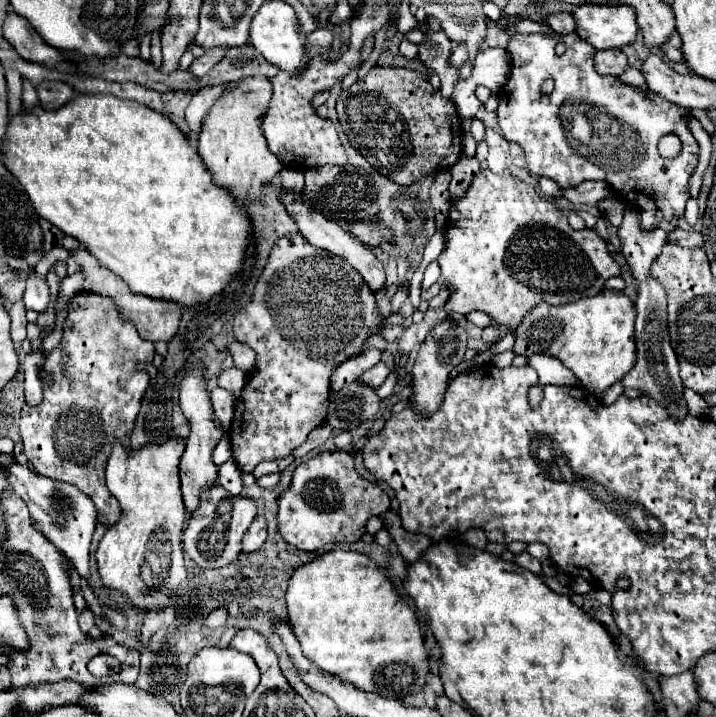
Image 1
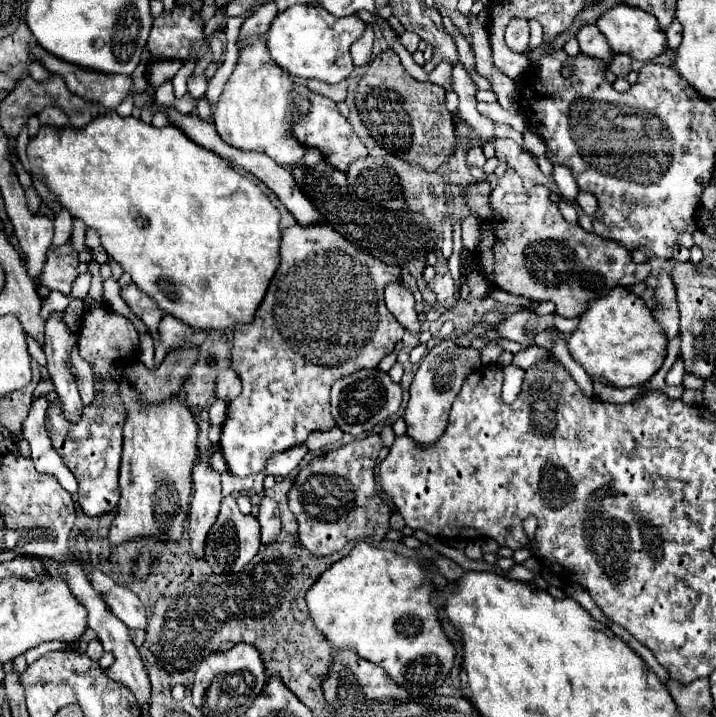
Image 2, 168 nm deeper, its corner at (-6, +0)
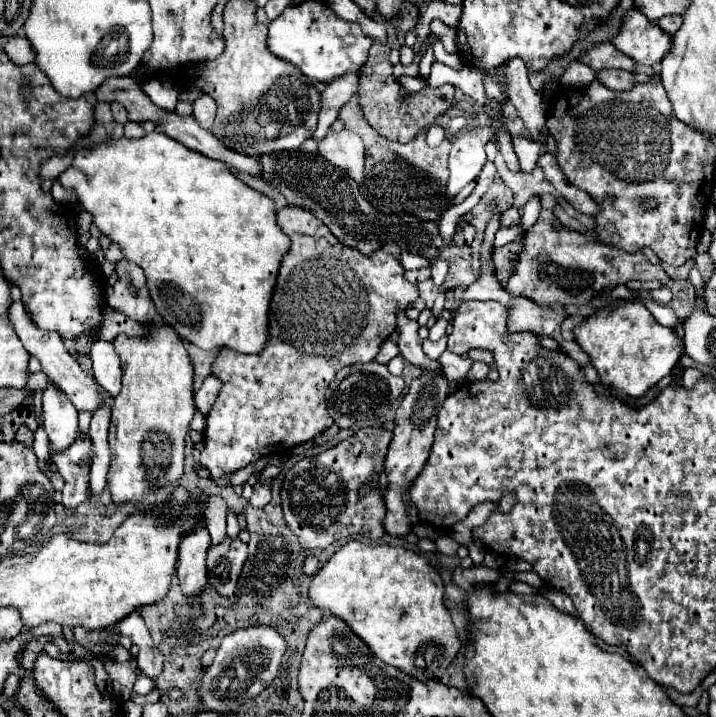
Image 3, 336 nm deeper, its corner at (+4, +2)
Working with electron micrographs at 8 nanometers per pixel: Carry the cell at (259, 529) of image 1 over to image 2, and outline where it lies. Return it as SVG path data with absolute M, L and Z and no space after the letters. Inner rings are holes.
M264 497L260 501L260 513L258 513L258 523L260 523L260 537L262 545L268 545L276 541L280 533L280 515L278 515L278 505L274 499Z

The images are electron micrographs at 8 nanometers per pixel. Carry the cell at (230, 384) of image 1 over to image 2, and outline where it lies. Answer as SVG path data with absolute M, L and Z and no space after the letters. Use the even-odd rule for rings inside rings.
M232 369L220 371L216 377L216 397L232 401L236 399L236 395L240 395L240 379L236 377L236 373L232 373Z

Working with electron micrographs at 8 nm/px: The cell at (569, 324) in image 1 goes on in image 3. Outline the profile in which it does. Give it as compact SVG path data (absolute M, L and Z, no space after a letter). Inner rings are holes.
M626 301L600 309L574 327L574 341L590 357L600 383L630 397L642 397L652 385L666 377L682 355L680 339L670 327L662 327L642 301Z

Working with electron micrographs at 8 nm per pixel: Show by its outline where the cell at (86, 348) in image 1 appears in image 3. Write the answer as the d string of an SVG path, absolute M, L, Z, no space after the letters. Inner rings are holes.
M78 433L74 443L60 453L54 453L54 463L66 485L62 489L62 505L76 509L90 501L90 435Z

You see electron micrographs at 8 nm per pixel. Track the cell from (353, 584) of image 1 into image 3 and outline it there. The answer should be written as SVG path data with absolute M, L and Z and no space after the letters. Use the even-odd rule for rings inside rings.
M350 541L340 547L332 559L314 575L308 595L314 607L318 607L324 615L342 619L368 645L376 659L404 671L422 683L438 681L460 649L458 633L444 605L444 583L430 567L430 563L410 549L388 545L370 547L358 541Z

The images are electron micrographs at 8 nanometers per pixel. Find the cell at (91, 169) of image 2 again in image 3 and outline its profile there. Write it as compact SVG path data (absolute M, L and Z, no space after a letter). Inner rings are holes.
M152 131L140 139L120 137L120 139L106 139L102 143L96 143L94 147L80 147L74 153L72 167L68 167L64 173L60 173L58 181L62 183L64 189L72 189L76 193L82 209L92 215L92 223L100 229L102 235L106 235L112 243L116 243L122 249L124 259L140 265L146 271L146 283L150 287L150 297L152 297L154 305L158 307L156 311L158 311L162 323L172 327L176 333L180 333L182 339L198 345L200 349L230 347L238 353L260 353L262 351L262 347L266 343L266 333L268 333L266 331L266 327L268 327L268 323L266 323L268 321L268 303L270 303L272 289L276 283L280 259L290 247L290 239L276 225L274 203L270 197L254 191L252 187L242 183L236 175L230 173L230 169L222 161L214 161L214 159L204 157L196 151L190 151L188 147L184 147L182 143L174 141L172 137L168 137L160 131Z

